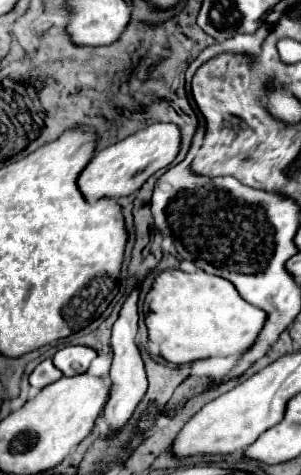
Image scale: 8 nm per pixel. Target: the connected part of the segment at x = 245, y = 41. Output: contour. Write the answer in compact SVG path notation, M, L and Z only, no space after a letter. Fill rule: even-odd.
M266 23L263 26L253 32L253 34L237 34L221 44L213 44L213 46L207 46L187 68L187 84L191 84L191 78L195 76L195 72L199 70L199 66L203 66L205 62L209 62L211 58L215 58L217 54L243 54L243 56L253 56L253 54L259 54L261 50L261 44L263 40L267 38L267 34L271 31L271 27Z

